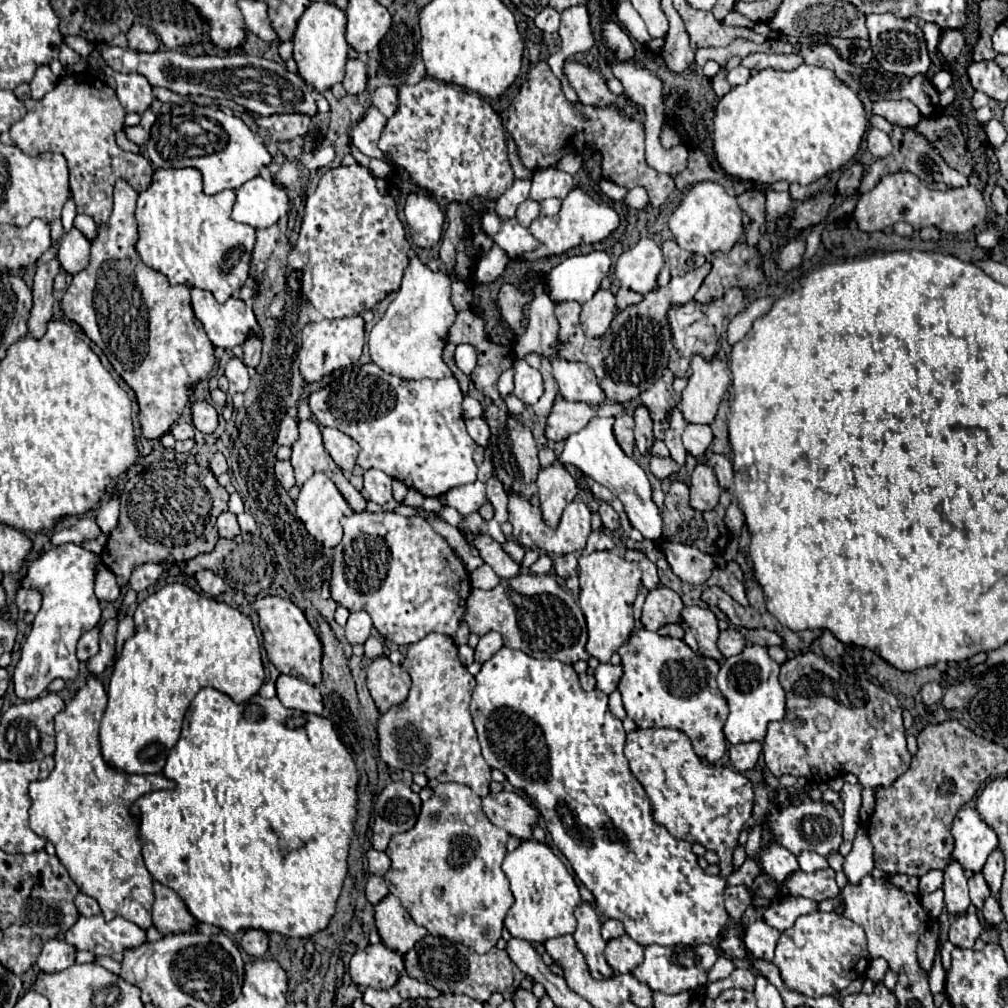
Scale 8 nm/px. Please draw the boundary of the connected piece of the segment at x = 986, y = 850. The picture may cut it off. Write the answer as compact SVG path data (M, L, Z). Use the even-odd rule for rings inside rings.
M962 807L952 823L954 851L952 857L960 861L964 869L973 873L982 871L986 857L998 847L998 837L994 829L982 821L976 809Z

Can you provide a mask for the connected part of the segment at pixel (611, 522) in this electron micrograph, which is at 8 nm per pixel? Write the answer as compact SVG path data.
M600 503L600 509L598 509L598 513L600 513L600 517L602 517L602 525L606 527L606 529L610 529L610 531L614 531L614 529L618 529L620 527L620 523L618 523L618 513L608 505L608 503Z

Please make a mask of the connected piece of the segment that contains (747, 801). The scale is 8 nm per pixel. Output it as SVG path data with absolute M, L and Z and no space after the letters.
M636 729L628 733L624 755L630 761L630 769L634 777L642 783L648 793L648 799L654 807L654 821L664 825L670 835L676 839L684 839L688 843L700 843L706 849L714 851L720 857L720 875L728 877L732 873L732 853L738 845L738 835L748 825L754 807L754 787L742 775L732 771L732 768L717 765L702 765L696 755L692 741L686 733L678 729Z

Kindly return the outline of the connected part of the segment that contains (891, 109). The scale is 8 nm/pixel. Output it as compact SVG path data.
M902 99L902 101L876 101L872 105L872 113L880 115L884 119L888 119L892 125L900 125L900 127L914 127L920 121L920 111L918 107L914 107L910 101Z

